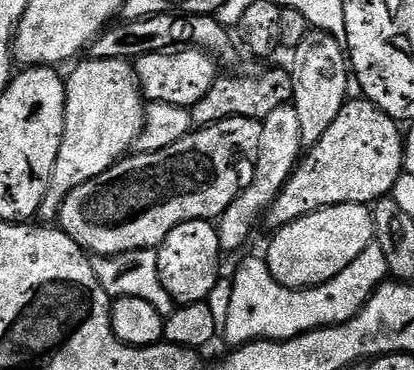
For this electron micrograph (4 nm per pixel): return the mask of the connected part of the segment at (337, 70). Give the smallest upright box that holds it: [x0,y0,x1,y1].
[289,29,349,148]

